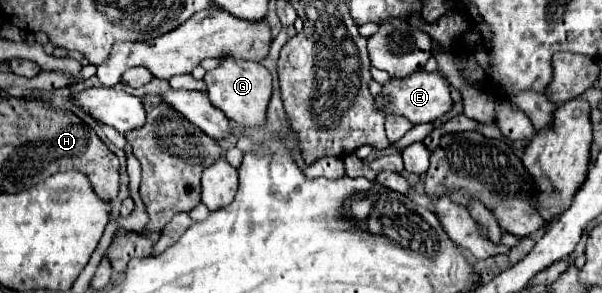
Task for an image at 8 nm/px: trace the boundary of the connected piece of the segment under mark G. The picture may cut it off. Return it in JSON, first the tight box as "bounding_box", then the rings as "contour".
{"bounding_box":[204,56,272,126],"contour":[[[232,56],[218,58],[218,68],[204,74],[208,96],[216,108],[220,108],[226,118],[234,120],[238,126],[260,126],[264,124],[266,106],[272,94],[272,76],[260,62],[240,60]]]}

